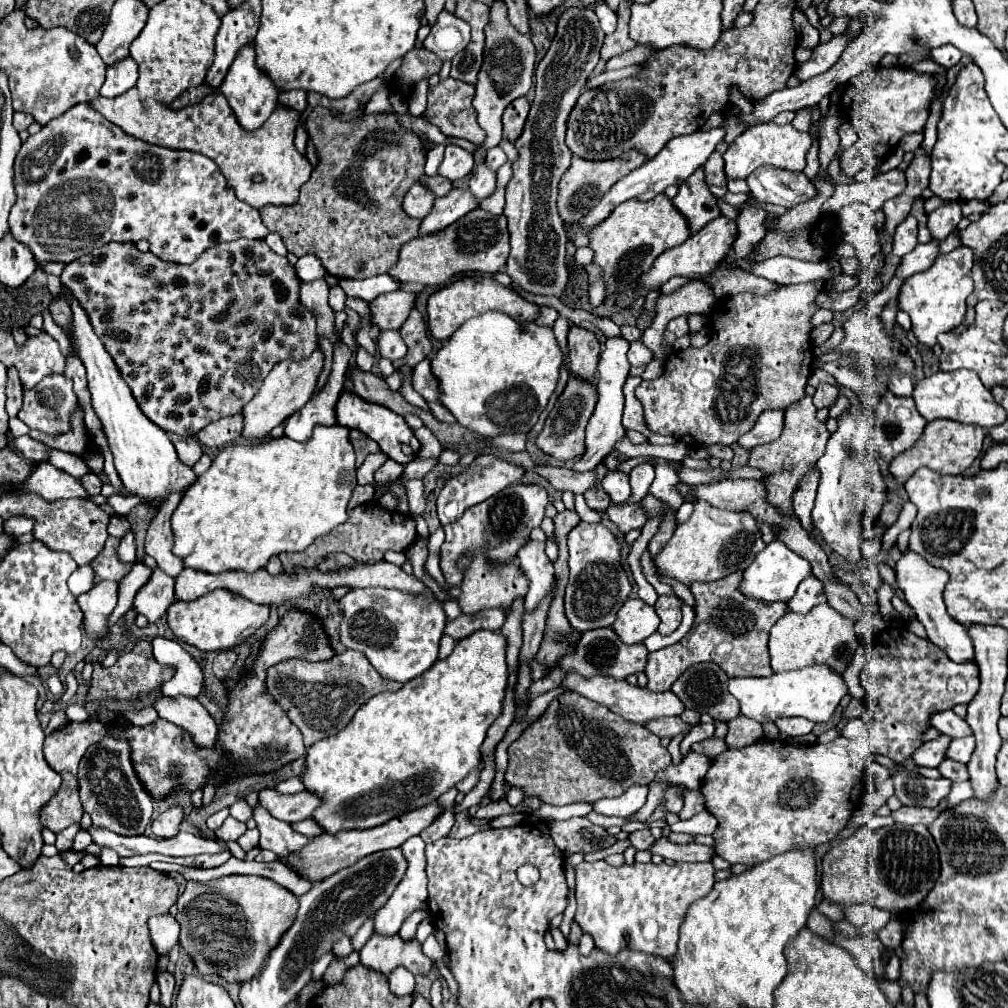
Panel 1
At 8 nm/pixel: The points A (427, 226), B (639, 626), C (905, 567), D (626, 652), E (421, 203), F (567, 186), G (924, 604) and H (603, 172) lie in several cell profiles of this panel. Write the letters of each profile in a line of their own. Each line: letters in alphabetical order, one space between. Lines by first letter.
A
B
C G
D
E
F H

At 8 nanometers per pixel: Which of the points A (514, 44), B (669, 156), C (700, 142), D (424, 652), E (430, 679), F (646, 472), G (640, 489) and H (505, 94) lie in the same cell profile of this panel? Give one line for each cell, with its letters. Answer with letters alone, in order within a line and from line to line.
A H
B C
D
E
F G

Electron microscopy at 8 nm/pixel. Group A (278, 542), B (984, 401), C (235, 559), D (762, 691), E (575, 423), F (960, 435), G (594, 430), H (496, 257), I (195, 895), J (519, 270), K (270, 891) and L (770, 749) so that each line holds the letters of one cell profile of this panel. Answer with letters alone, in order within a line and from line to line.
A C
B
D
E
F
G
H
I K
J
L

